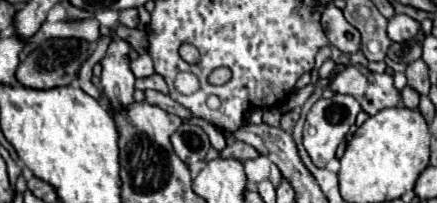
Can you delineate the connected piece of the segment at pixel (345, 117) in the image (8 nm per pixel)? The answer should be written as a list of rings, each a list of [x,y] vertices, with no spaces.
[[[336,94],[334,98],[326,100],[320,98],[308,112],[306,116],[306,124],[304,124],[304,134],[306,134],[306,152],[312,158],[314,166],[322,168],[328,160],[332,160],[336,156],[336,148],[340,146],[340,142],[344,140],[344,136],[348,134],[350,126],[356,122],[356,116],[360,112],[358,100],[350,98],[346,94]]]

